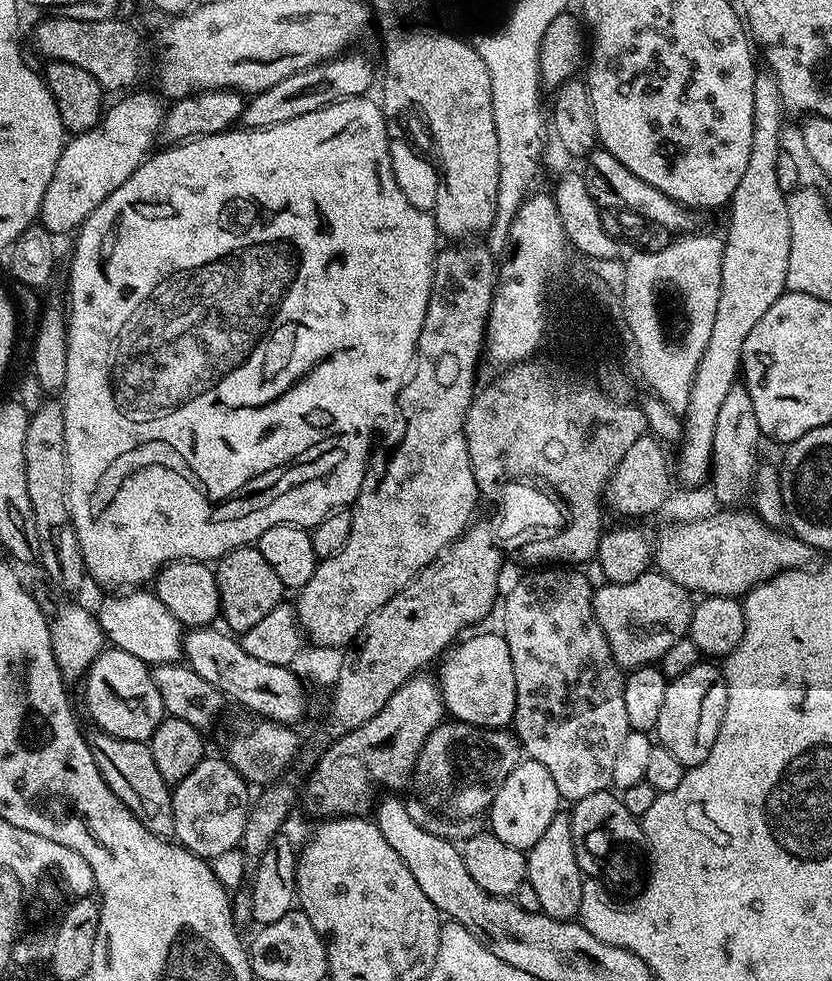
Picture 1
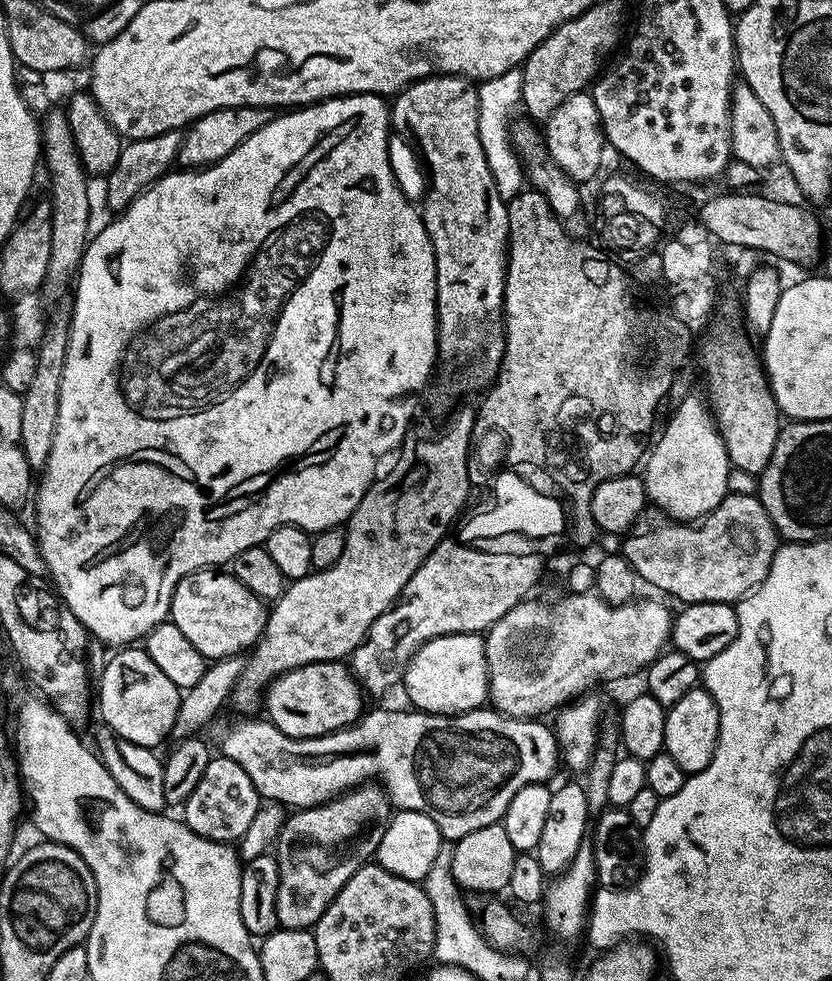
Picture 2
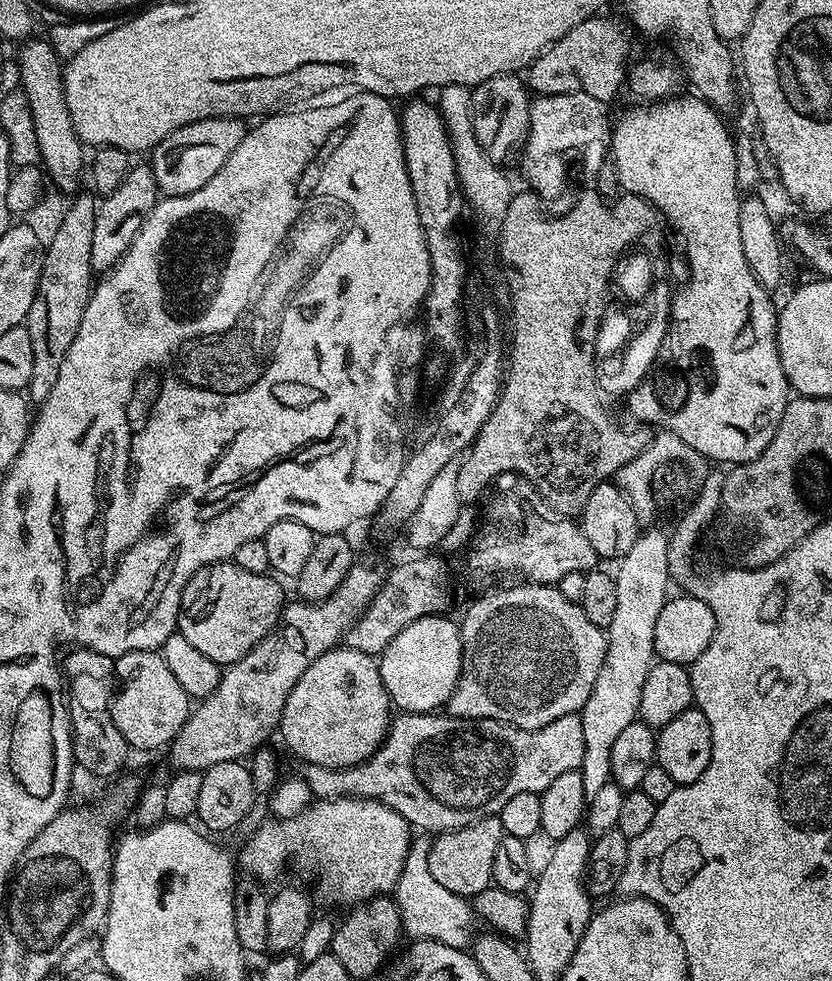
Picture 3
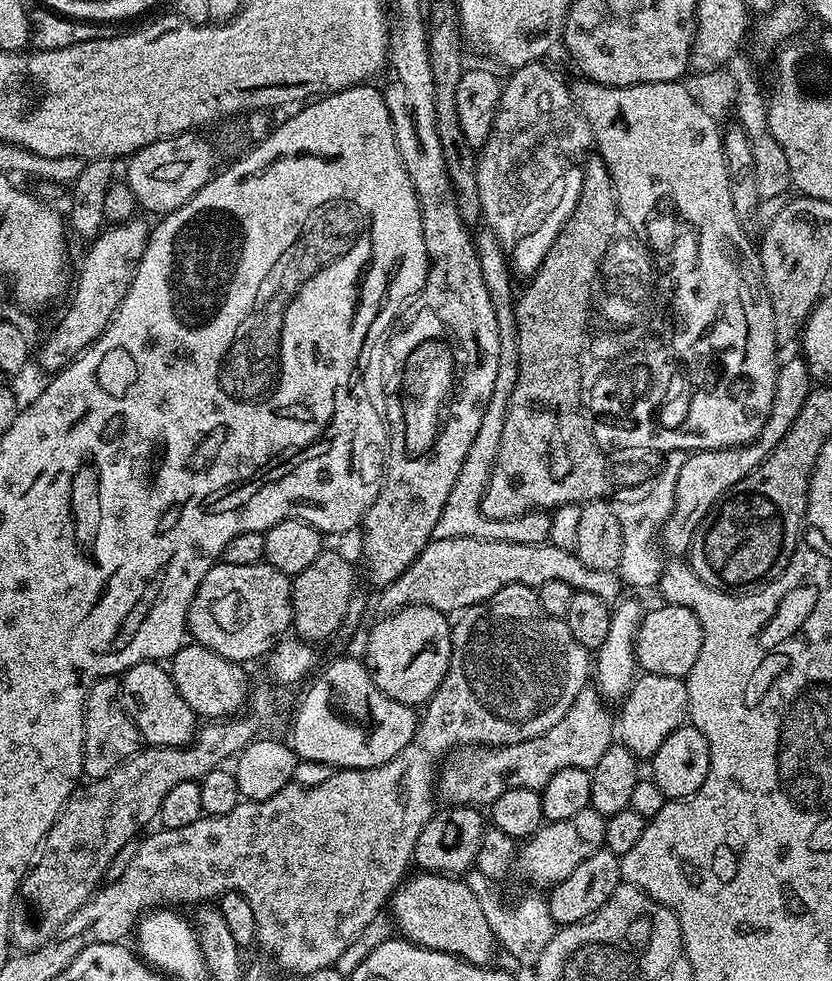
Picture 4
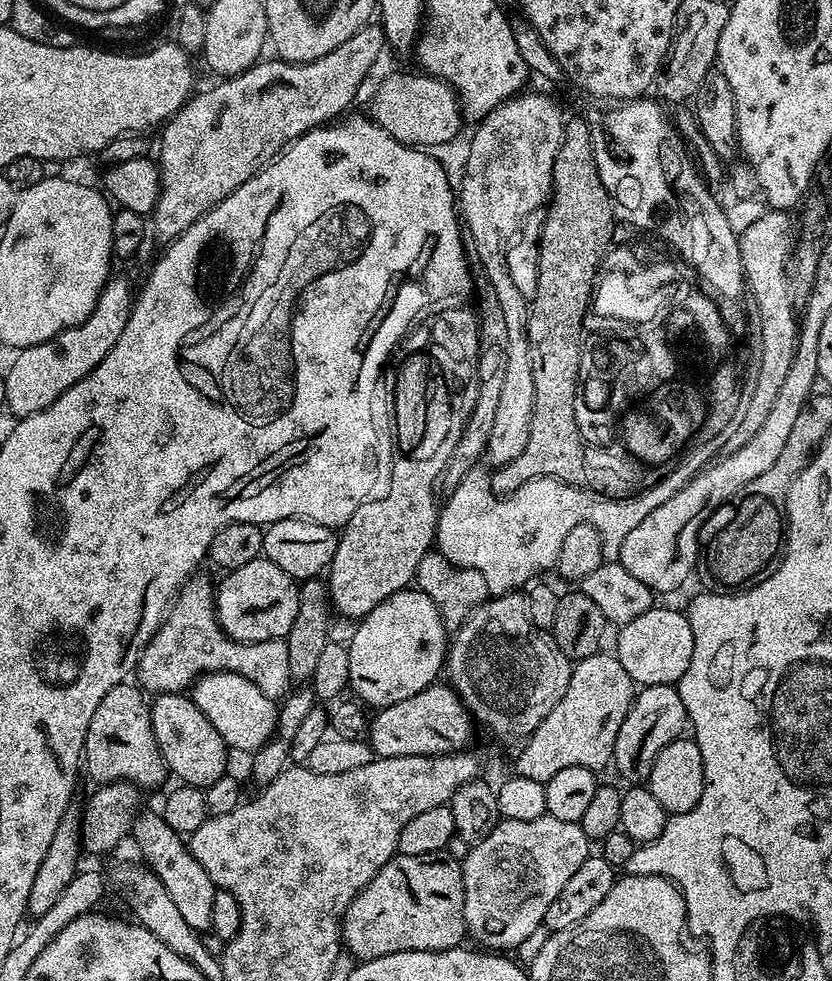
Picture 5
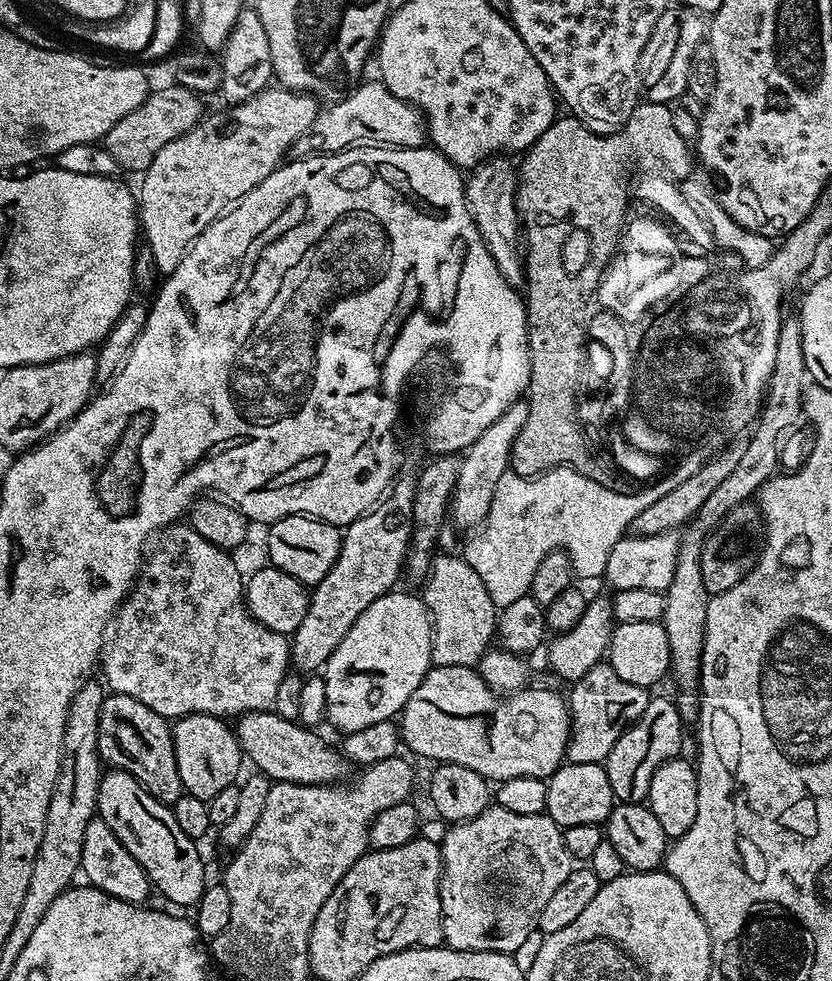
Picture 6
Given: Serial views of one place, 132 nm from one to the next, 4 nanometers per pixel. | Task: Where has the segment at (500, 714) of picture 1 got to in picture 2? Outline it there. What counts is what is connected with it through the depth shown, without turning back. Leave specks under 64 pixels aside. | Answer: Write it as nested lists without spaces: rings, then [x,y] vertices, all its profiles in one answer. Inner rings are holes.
[[[475,632],[446,634],[426,642],[408,660],[403,688],[413,709],[434,716],[457,716],[485,707],[488,700],[488,667],[483,635]]]

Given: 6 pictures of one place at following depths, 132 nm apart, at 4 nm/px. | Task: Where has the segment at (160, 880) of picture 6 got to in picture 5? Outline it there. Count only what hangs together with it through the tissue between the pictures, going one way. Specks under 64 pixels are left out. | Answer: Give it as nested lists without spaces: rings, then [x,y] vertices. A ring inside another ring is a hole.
[[[141,811],[136,821],[132,823],[131,839],[136,839],[140,852],[144,855],[143,863],[151,872],[161,880],[162,885],[170,894],[171,901],[178,906],[186,922],[197,934],[204,934],[212,927],[212,915],[214,914],[214,894],[218,891],[212,883],[210,874],[202,870],[202,866],[194,858],[194,854],[188,851],[185,837],[179,836],[170,826],[166,826],[163,815],[159,811]]]

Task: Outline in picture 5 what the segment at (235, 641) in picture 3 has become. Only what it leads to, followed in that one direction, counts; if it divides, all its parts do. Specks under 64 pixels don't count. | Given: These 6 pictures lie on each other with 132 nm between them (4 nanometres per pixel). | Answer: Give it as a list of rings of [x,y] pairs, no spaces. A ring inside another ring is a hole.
[[[263,558],[231,569],[225,576],[228,577],[214,588],[216,617],[224,633],[243,644],[285,639],[298,615],[300,589],[297,581],[286,574],[286,570],[278,570],[274,562]]]

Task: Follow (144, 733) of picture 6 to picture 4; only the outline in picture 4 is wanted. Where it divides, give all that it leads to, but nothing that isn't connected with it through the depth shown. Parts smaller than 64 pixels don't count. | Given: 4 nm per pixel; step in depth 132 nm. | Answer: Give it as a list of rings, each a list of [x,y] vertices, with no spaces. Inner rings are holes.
[[[105,678],[99,680],[96,685],[86,692],[86,707],[84,710],[84,771],[83,775],[89,781],[103,780],[106,774],[110,774],[122,762],[139,752],[142,747],[140,731],[134,726],[134,722],[124,711],[118,699],[118,684],[115,679]]]

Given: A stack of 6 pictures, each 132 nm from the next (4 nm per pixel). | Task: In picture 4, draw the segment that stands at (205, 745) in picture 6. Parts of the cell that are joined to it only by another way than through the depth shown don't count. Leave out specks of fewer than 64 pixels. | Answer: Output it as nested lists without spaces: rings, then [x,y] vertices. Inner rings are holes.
[[[147,660],[127,668],[118,684],[118,699],[136,729],[140,731],[141,741],[145,745],[182,748],[196,739],[196,712],[190,710],[190,706],[186,706],[186,698],[178,694],[178,686],[174,686],[172,673],[163,663]]]

